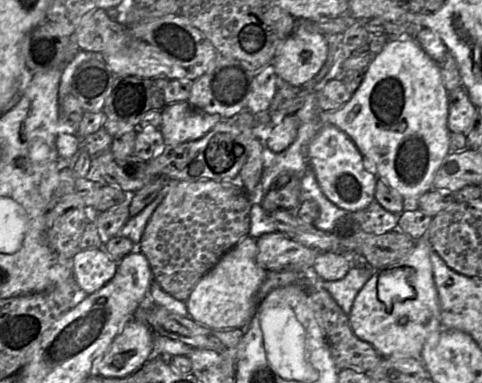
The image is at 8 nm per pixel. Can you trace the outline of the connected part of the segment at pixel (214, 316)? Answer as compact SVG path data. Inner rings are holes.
M249 235L241 239L197 282L185 302L188 316L194 321L214 330L247 327L256 312L256 294L267 275L256 262L256 240Z

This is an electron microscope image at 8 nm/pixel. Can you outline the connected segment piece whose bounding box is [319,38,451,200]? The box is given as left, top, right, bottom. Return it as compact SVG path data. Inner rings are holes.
M415 38L388 40L367 67L364 78L352 97L340 109L320 111L322 125L333 125L355 143L378 178L385 180L403 198L419 199L433 189L433 180L450 153L448 91L443 85L440 66L418 45Z

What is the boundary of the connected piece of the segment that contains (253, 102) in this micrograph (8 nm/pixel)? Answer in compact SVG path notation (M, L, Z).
M272 63L262 68L252 81L246 109L252 114L266 111L277 92L277 75Z

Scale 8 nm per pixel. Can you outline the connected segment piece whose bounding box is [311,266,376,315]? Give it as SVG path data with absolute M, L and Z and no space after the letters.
M370 266L351 267L342 279L336 281L323 280L313 273L311 275L315 278L316 285L328 291L342 310L349 315L355 297L375 270Z

